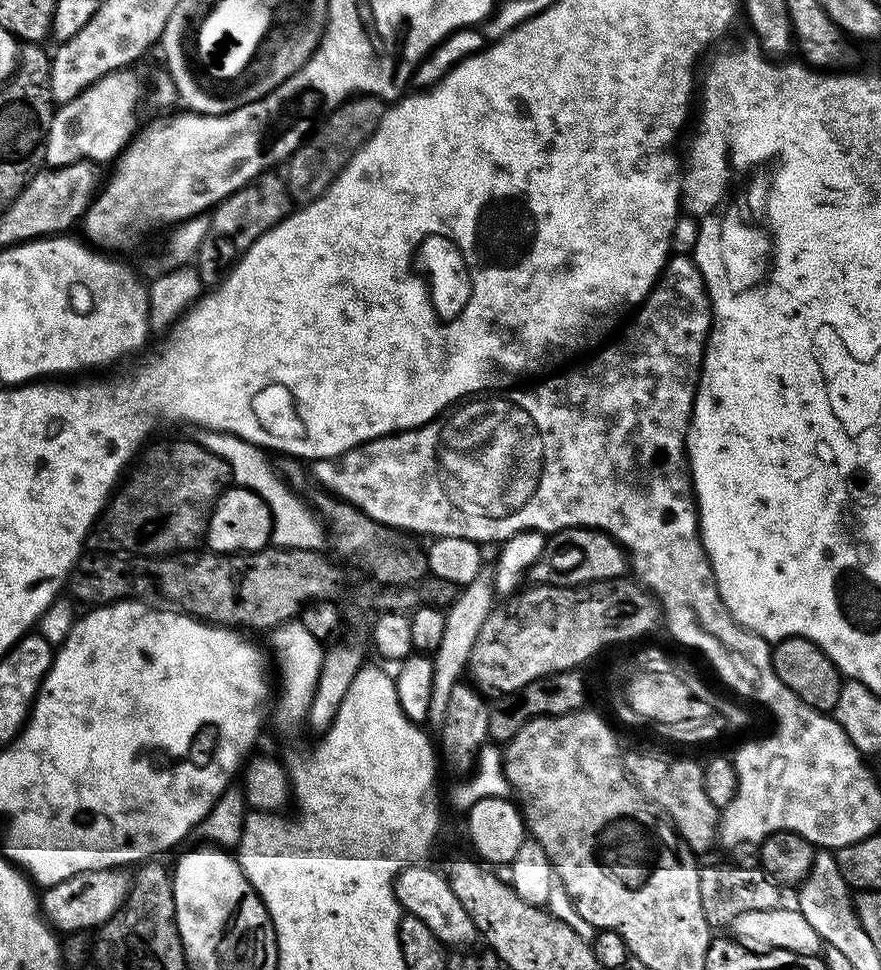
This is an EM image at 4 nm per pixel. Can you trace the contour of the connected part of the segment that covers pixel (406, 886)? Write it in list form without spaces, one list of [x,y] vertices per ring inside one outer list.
[[[423,863],[416,864],[413,868],[402,870],[396,875],[394,891],[396,900],[400,903],[407,915],[426,922],[430,926],[434,938],[452,950],[464,950],[478,940],[478,933],[470,914],[466,914],[466,906],[458,902],[454,890],[450,886],[447,875],[443,871],[435,872],[432,868],[424,868]]]

